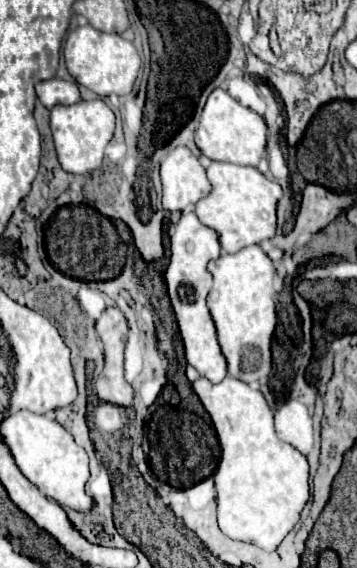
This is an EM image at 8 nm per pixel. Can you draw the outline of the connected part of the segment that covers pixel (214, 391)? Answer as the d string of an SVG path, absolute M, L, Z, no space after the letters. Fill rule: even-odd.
M226 376L220 384L212 384L206 378L198 378L196 382L192 382L192 388L212 418L212 424L218 434L220 450L222 450L218 468L214 472L220 530L234 540L256 544L258 548L266 552L276 550L276 546L284 540L284 536L298 522L298 516L310 494L308 492L308 462L304 454L300 454L294 446L282 442L276 436L272 410L266 404L260 390L232 376Z

